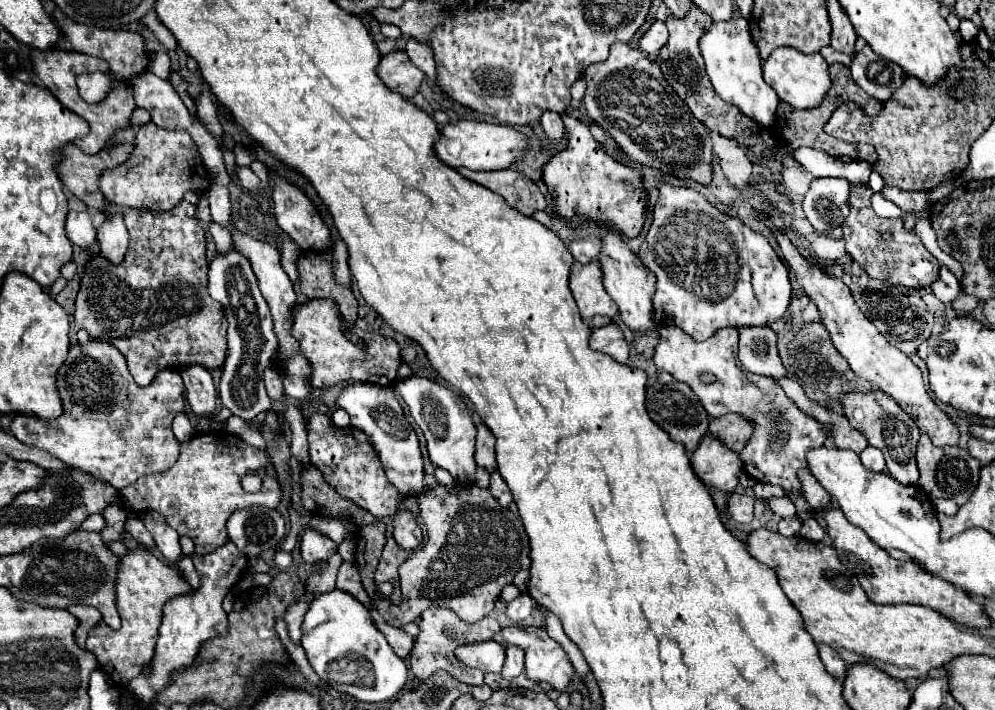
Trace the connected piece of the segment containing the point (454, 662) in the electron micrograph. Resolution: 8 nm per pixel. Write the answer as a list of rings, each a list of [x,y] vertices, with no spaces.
[[[432,607],[432,609],[428,609],[428,611],[422,613],[422,617],[420,617],[420,629],[422,631],[416,637],[414,649],[410,653],[410,667],[412,667],[412,671],[414,671],[414,675],[418,679],[424,681],[426,677],[432,677],[436,671],[446,671],[446,673],[454,675],[458,681],[462,681],[466,685],[482,685],[484,683],[484,673],[460,665],[460,661],[454,657],[454,649],[458,645],[464,645],[464,643],[492,639],[500,631],[500,625],[498,625],[498,621],[494,617],[484,617],[478,623],[470,625],[470,623],[460,621],[460,617],[456,617],[448,609]]]

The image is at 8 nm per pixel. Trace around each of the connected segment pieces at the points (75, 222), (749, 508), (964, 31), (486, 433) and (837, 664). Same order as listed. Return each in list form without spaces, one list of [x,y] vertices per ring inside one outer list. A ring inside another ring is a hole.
[[[70,211],[66,219],[66,231],[68,231],[70,241],[82,249],[90,249],[96,243],[96,227],[88,211],[84,213]]]
[[[732,493],[728,499],[728,511],[734,521],[750,523],[754,519],[754,497],[744,493]]]
[[[962,19],[960,21],[959,31],[961,37],[966,42],[973,42],[978,35],[978,28],[972,24],[971,20]]]
[[[480,423],[478,425],[478,433],[476,433],[476,463],[480,467],[484,467],[490,475],[496,471],[496,451],[494,451],[494,435],[490,433],[490,429]]]
[[[818,645],[818,655],[820,655],[826,671],[828,671],[832,677],[836,677],[836,679],[842,681],[844,675],[846,675],[846,663],[838,657],[838,653],[832,651],[828,645]]]

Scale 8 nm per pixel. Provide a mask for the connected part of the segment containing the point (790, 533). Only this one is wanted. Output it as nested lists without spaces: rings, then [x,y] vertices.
[[[798,517],[794,520],[781,519],[778,523],[778,532],[785,537],[793,537],[799,533],[801,523]]]

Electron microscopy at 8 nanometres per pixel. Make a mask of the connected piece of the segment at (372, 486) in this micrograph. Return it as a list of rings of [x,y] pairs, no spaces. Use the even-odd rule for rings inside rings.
[[[314,413],[306,423],[306,431],[312,465],[322,471],[326,483],[330,483],[342,497],[362,505],[378,519],[398,511],[398,499],[402,501],[402,495],[388,483],[372,445],[366,441],[366,435],[360,429],[340,429],[330,421],[328,415]]]

